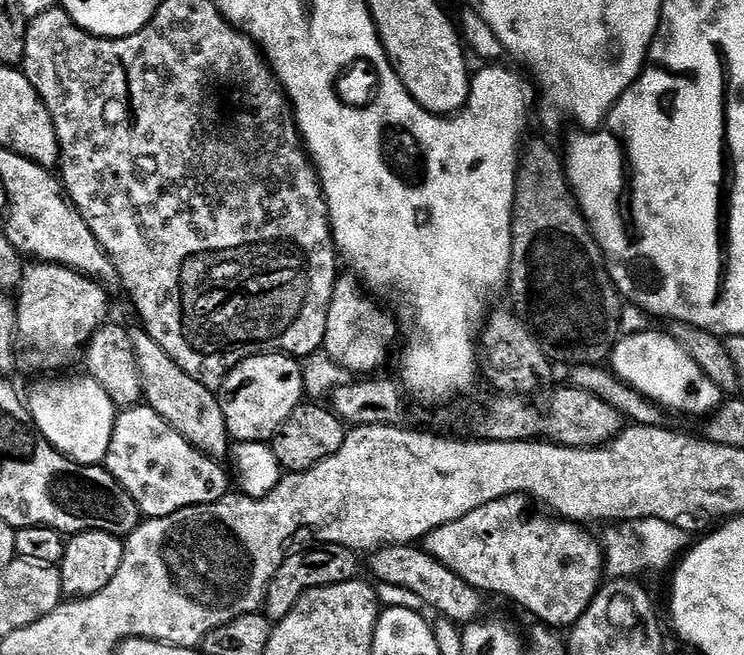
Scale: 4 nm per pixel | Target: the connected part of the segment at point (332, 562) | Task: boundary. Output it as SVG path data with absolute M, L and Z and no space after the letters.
M321 543L320 548L312 548L309 552L296 552L285 555L280 568L274 574L274 578L268 587L268 593L264 599L263 615L275 622L286 618L294 610L294 606L304 595L315 588L334 586L342 582L350 582L361 575L361 557L354 551L341 544Z

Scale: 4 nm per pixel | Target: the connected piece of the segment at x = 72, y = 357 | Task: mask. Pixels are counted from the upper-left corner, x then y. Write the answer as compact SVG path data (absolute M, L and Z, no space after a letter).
M32 262L25 267L24 277L20 283L18 289L18 297L15 301L16 305L16 317L18 318L18 330L16 331L16 350L18 353L18 360L21 365L24 364L32 372L42 372L38 374L56 374L61 370L59 368L68 368L76 359L83 357L86 352L86 345L89 337L93 335L99 328L104 327L106 321L109 319L108 316L108 296L103 292L101 285L97 281L93 280L89 276L83 276L80 272L76 272L73 268L64 268L60 264L45 264L43 262Z

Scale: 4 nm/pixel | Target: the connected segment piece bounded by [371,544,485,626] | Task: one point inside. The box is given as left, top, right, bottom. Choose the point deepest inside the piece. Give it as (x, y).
(412, 567)

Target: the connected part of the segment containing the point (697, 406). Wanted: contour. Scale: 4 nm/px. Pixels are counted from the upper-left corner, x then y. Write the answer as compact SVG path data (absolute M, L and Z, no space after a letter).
M636 332L617 340L616 350L610 357L615 375L661 409L669 408L684 416L707 417L714 413L722 403L720 387L702 374L698 362L694 362L672 336L660 332Z

